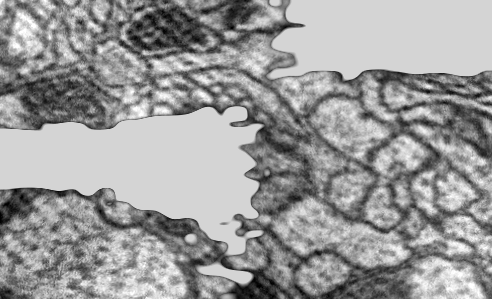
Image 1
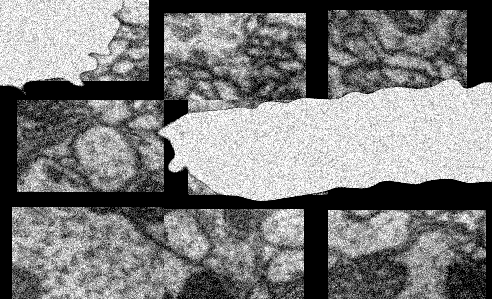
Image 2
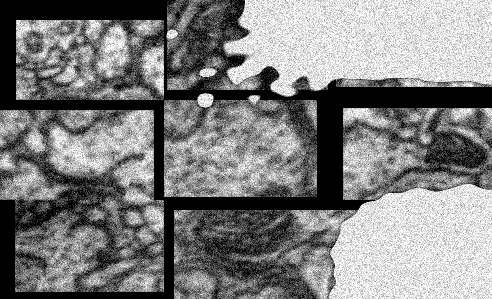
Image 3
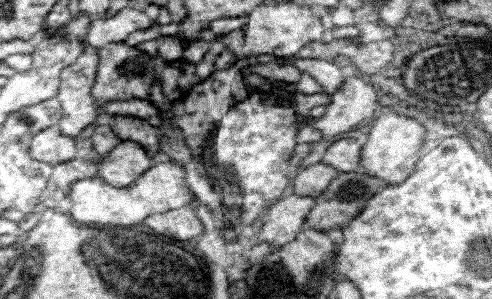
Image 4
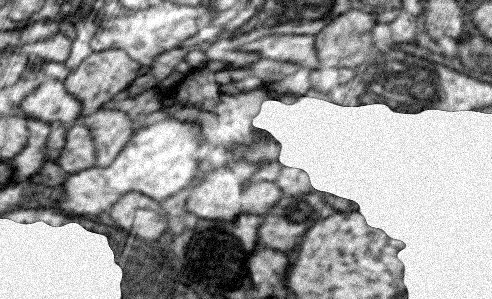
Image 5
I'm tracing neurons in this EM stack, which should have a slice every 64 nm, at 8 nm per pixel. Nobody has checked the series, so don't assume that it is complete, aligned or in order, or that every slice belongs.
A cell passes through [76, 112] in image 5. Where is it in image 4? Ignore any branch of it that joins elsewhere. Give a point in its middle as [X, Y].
[138, 108]

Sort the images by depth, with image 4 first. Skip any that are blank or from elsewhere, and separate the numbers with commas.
4, 2, 3, 1, 5

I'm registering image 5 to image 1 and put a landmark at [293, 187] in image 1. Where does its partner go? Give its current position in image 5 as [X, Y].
[164, 120]

